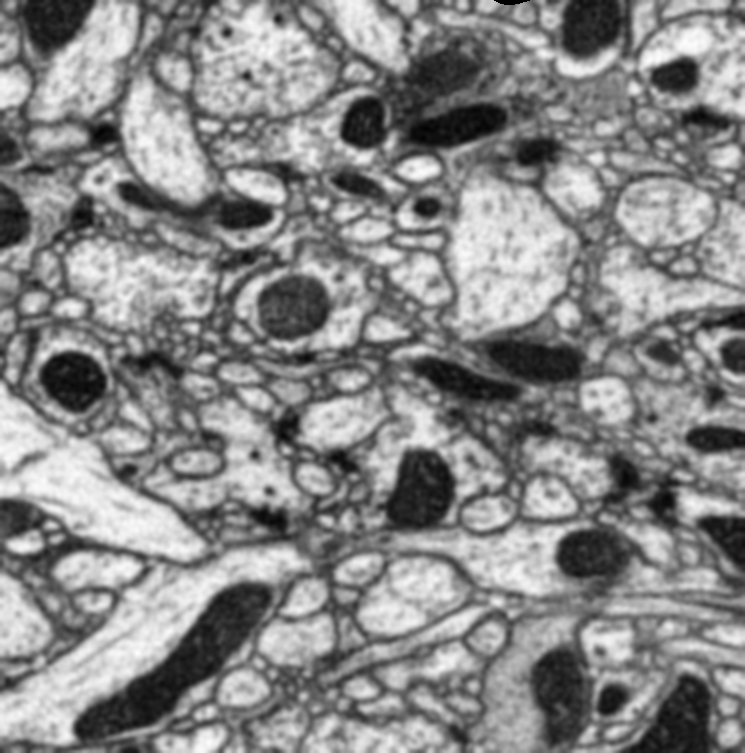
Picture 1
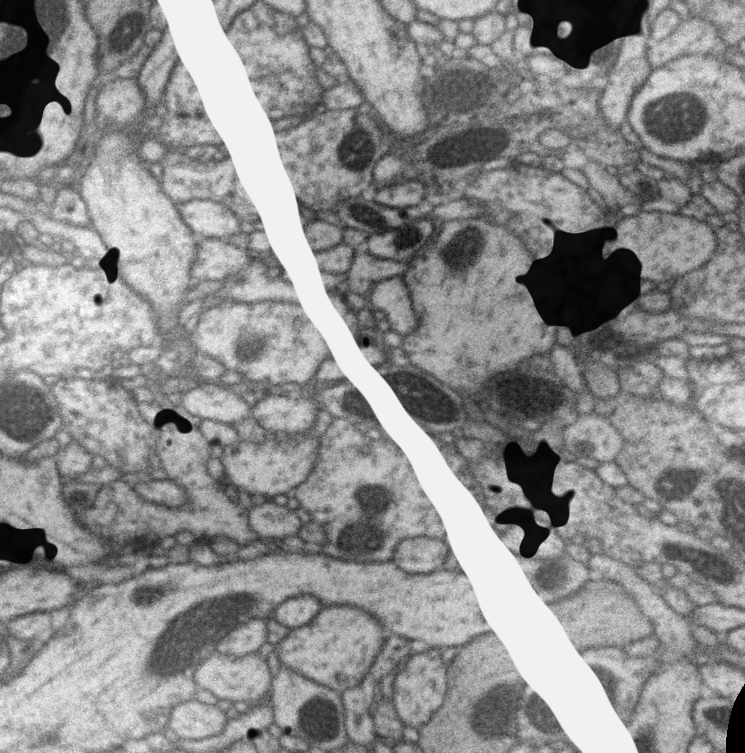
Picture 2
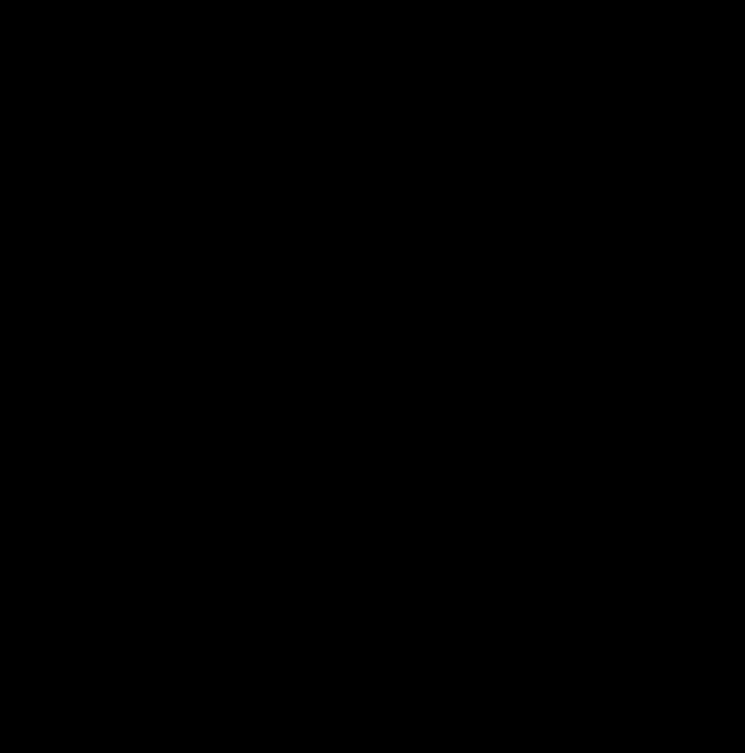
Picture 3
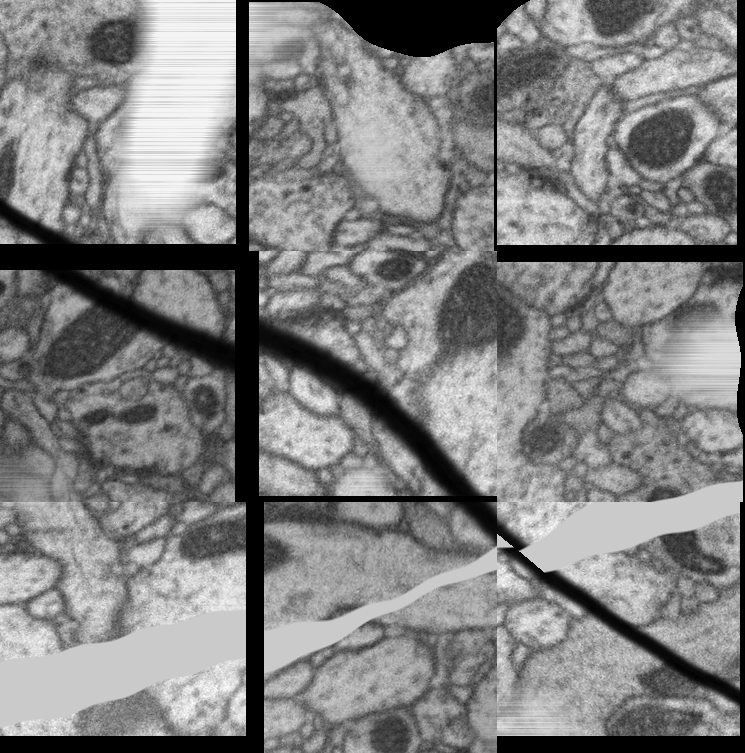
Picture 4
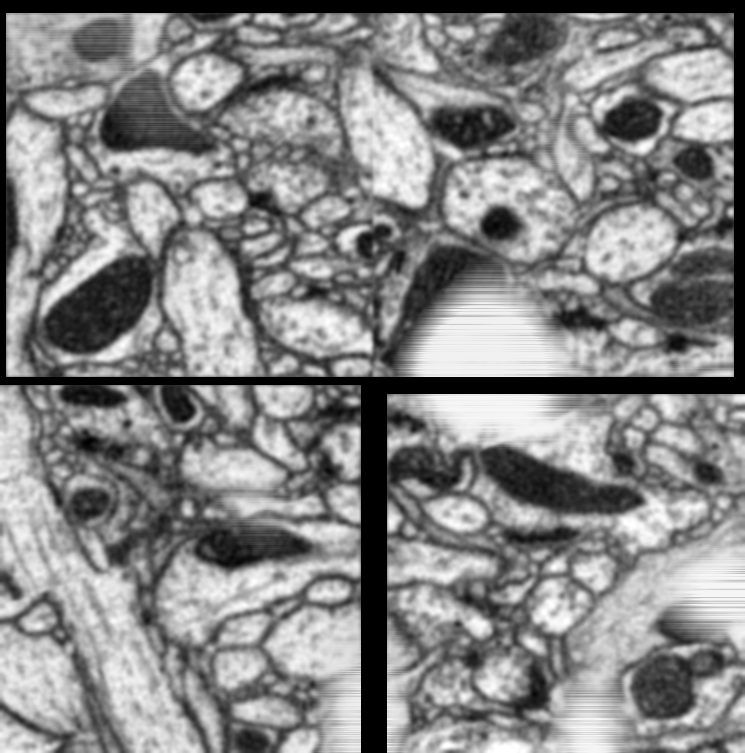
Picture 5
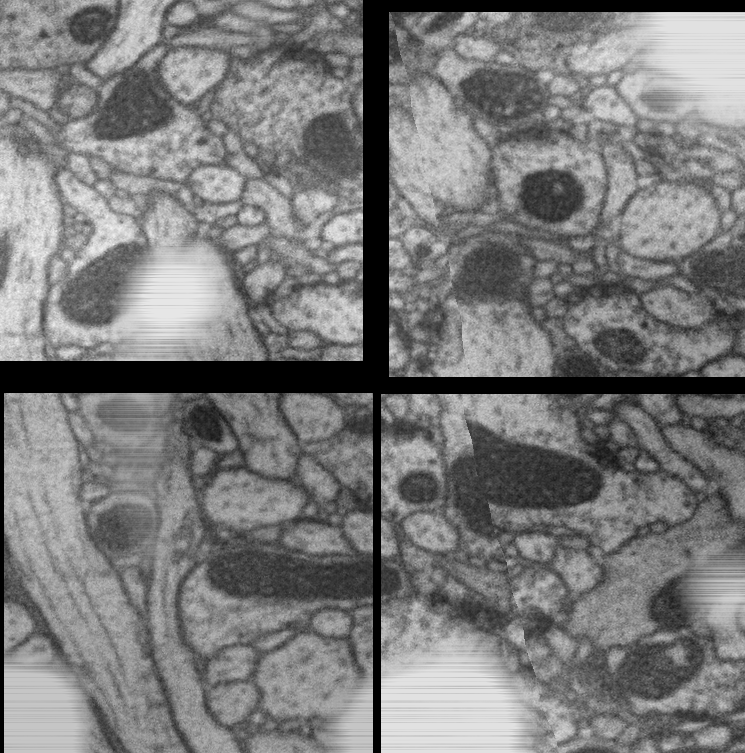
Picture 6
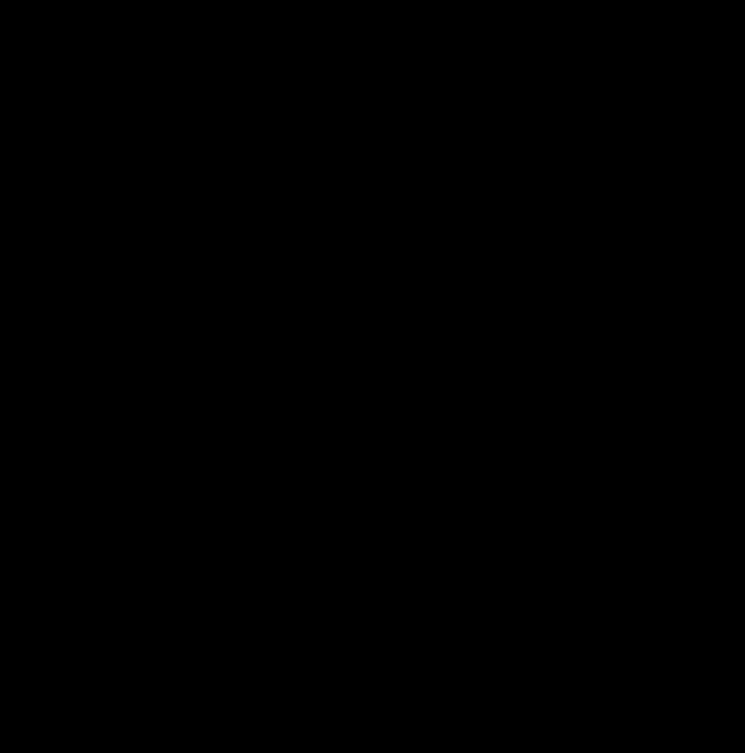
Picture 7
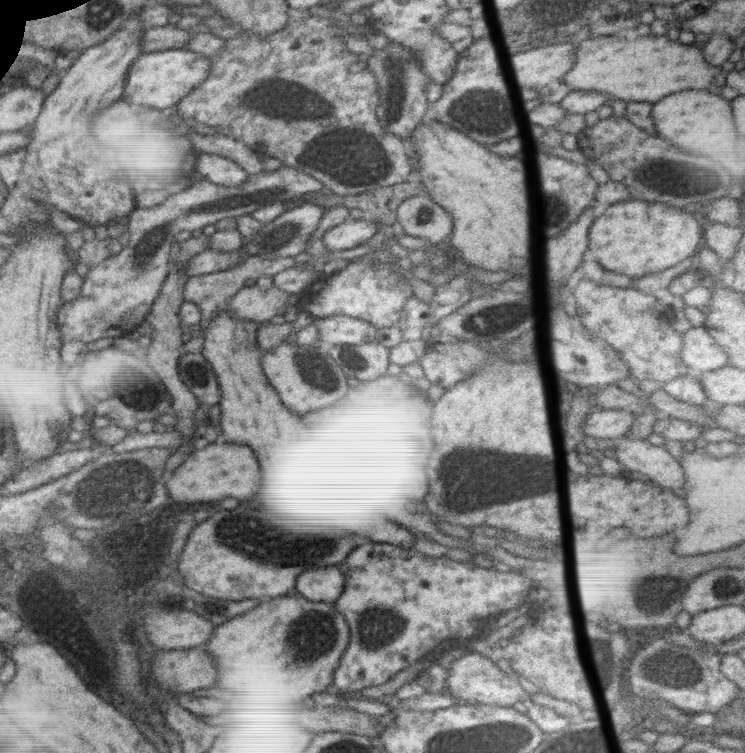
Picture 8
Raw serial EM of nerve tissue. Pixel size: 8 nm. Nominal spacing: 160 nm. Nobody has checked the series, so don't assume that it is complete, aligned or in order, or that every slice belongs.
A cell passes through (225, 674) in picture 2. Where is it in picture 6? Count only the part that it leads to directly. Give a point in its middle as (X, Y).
(231, 703)

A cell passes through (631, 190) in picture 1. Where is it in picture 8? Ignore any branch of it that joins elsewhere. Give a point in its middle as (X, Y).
(639, 239)

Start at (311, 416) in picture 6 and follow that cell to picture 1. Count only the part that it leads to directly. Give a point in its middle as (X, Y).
(352, 379)

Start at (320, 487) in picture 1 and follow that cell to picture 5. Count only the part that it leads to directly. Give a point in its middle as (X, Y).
(349, 502)

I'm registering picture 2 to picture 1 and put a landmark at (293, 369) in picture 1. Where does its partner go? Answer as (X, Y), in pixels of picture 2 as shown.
(248, 402)

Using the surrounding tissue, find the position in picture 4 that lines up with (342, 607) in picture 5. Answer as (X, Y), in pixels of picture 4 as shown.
(362, 654)

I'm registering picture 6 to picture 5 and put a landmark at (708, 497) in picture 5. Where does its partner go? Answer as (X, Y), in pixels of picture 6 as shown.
(684, 484)

